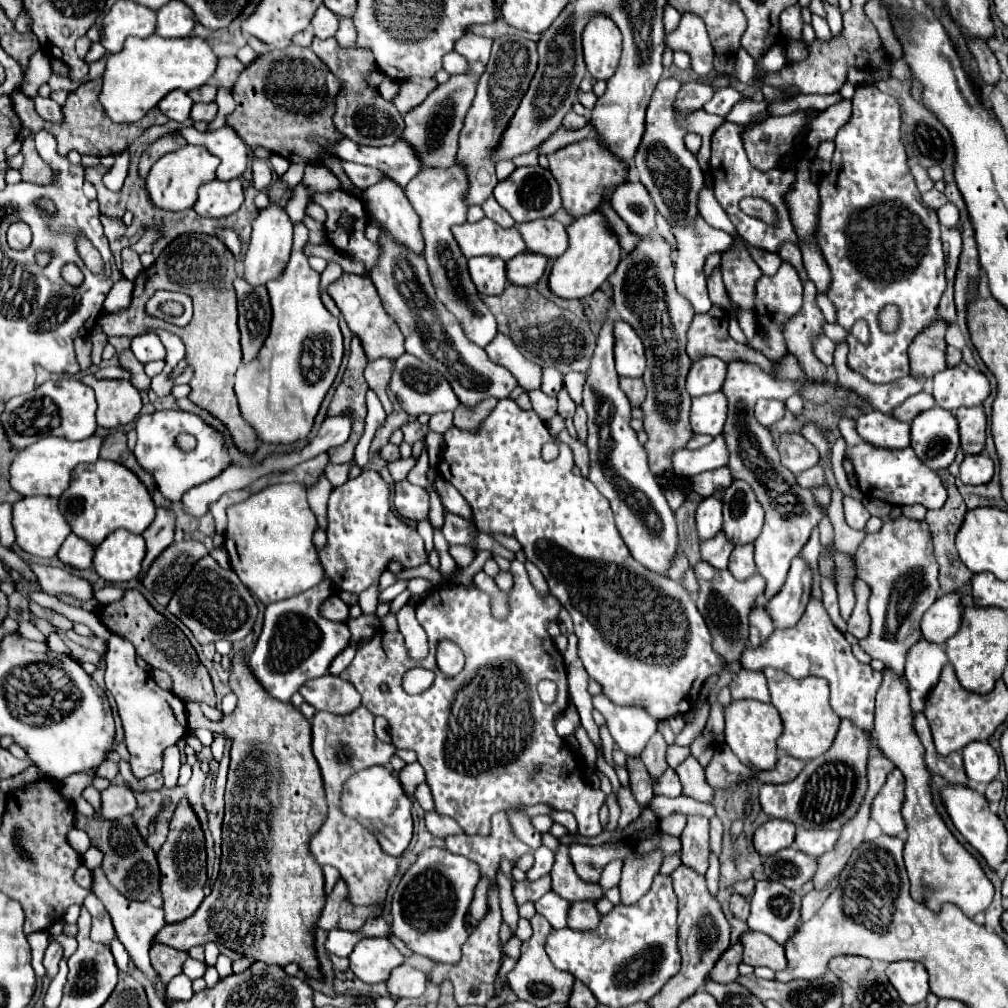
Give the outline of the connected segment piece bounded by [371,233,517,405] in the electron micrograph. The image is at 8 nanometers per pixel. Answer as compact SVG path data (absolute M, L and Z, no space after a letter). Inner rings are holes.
M387 233L381 235L379 243L383 245L383 255L371 271L371 281L379 291L385 311L395 319L405 335L405 351L437 369L451 383L459 401L465 405L475 405L489 395L497 399L509 397L509 393L517 387L517 379L505 367L493 363L485 349L471 345L471 341L463 335L453 313L449 313L437 299L425 259L397 245Z

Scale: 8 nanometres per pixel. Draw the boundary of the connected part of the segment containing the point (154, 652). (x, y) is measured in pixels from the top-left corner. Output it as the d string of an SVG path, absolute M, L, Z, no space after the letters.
M127 589L123 599L101 607L99 611L99 619L105 623L105 627L111 633L121 635L123 639L131 641L139 653L139 657L153 669L163 669L165 673L171 675L173 679L173 687L171 691L177 697L183 697L185 703L195 701L195 703L207 703L211 707L215 707L215 691L213 691L213 683L211 677L205 669L205 665L199 661L193 645L189 643L189 639L183 635L183 631L173 625L171 621L167 621L163 615L159 615L147 601L145 597L137 591L137 589Z

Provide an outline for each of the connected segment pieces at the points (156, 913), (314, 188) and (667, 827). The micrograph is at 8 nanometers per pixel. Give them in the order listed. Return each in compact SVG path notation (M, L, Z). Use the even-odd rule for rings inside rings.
M97 867L97 869L93 869L93 875L95 875L95 879L93 879L93 893L103 901L103 905L105 905L105 909L109 911L109 915L111 915L111 919L113 919L113 925L115 925L115 933L117 933L117 939L125 945L125 949L127 949L127 953L129 953L129 957L133 959L133 963L135 963L135 967L139 969L139 971L143 971L143 975L153 983L153 987L165 987L165 983L157 977L157 973L155 973L155 969L153 969L153 965L151 965L151 961L149 961L149 949L151 949L151 943L153 943L153 937L157 935L157 931L161 931L161 927L165 927L165 913L163 913L163 909L157 909L157 907L153 907L153 905L147 905L147 903L139 903L139 901L129 901L129 899L125 899L121 893L117 893L117 889L107 881L107 877L103 875L103 871L101 871L101 867Z
M307 165L303 181L311 187L311 191L309 191L311 195L319 193L319 191L333 191L333 189L341 187L337 177L329 169L325 169L321 165Z
M671 815L671 817L665 817L661 821L661 831L663 833L669 833L669 835L681 835L683 829L685 829L685 817L683 815Z

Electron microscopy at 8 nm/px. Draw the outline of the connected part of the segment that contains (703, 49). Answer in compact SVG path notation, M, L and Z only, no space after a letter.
M683 13L677 29L665 35L665 45L673 51L685 51L691 57L691 69L697 75L707 75L713 69L713 47L705 23L693 13Z

